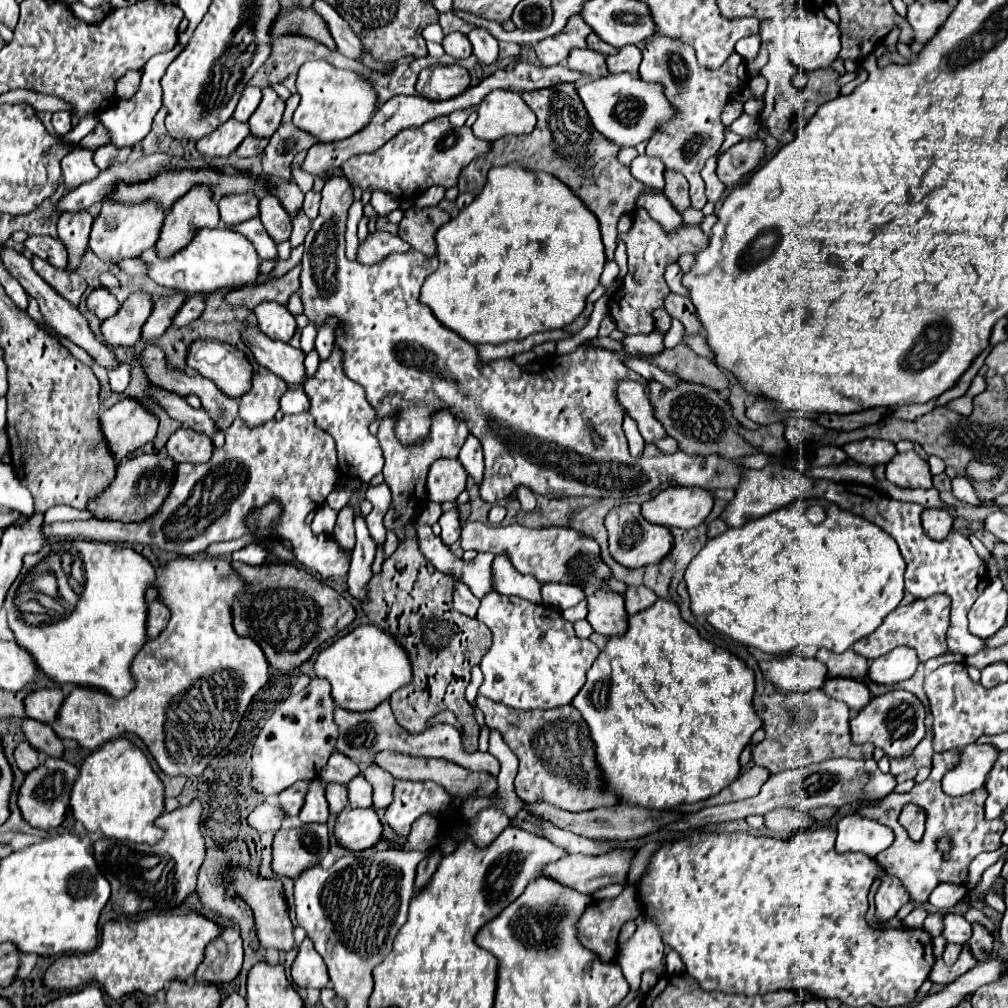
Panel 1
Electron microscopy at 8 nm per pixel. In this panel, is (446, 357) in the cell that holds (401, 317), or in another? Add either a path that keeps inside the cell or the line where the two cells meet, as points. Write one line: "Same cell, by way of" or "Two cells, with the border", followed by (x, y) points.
Same cell, by way of (423, 338)

